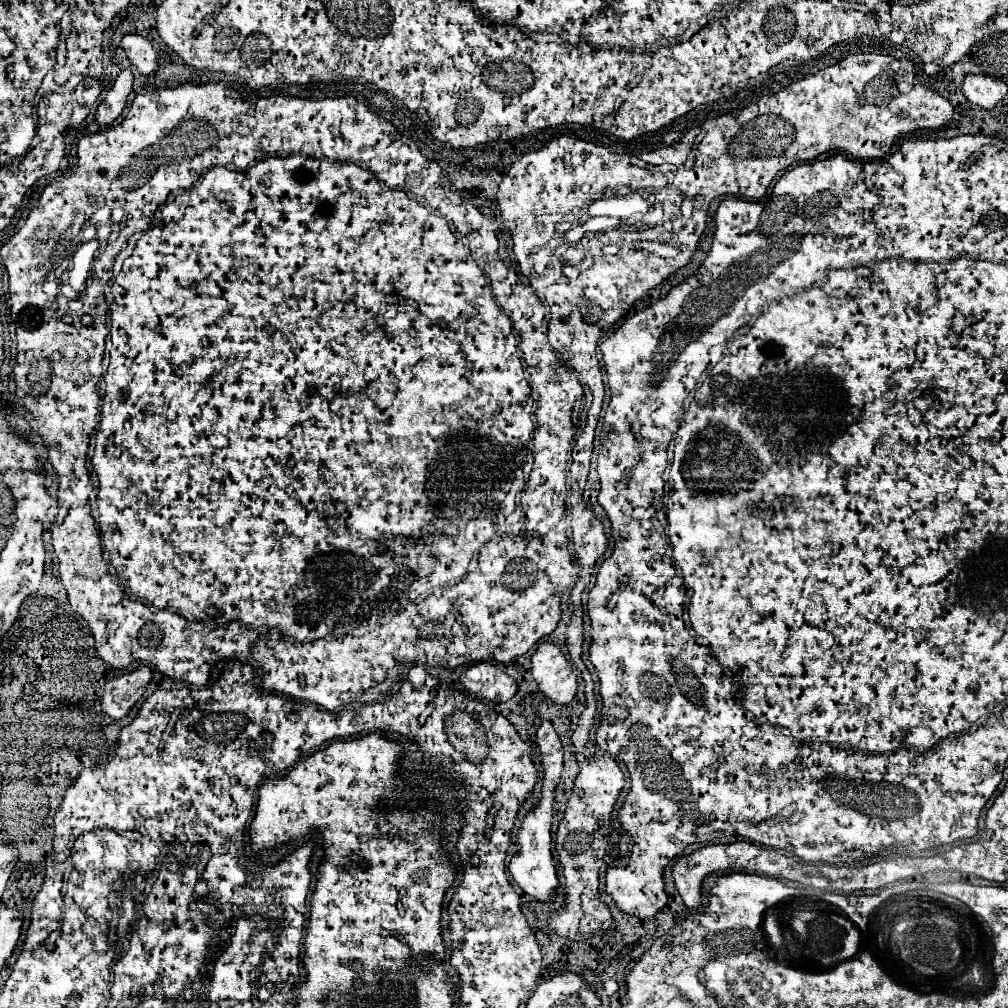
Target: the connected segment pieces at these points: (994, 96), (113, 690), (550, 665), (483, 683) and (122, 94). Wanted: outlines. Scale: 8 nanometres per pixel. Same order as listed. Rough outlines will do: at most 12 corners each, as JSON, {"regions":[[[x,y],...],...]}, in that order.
{"regions":[[[969,74],[963,94],[971,104],[991,110],[1005,98],[1005,82]],[[149,666],[107,680],[103,712],[125,718],[143,698]],[[543,642],[531,656],[539,692],[567,706],[579,688],[573,664]],[[473,664],[459,680],[487,702],[507,702],[517,682],[495,664]],[[123,70],[99,104],[95,122],[113,124],[121,116],[133,74]]]}

